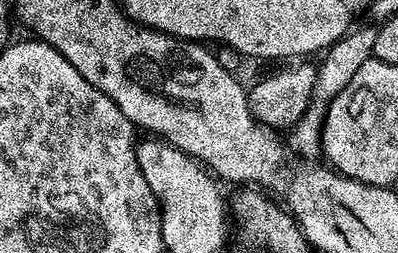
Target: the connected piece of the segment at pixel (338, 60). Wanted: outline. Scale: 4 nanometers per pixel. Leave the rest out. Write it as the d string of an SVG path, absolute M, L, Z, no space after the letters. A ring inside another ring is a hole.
M356 25L348 30L343 37L338 38L334 44L327 47L322 55L323 63L321 61L318 63L317 80L311 93L311 101L289 134L291 137L291 142L289 138L290 149L294 153L296 150L297 153L304 154L307 157L304 159L314 159L311 157L315 153L316 155L320 153L323 144L323 120L327 116L327 105L334 100L337 92L341 92L341 88L345 88L345 84L349 84L349 80L353 80L353 72L359 71L361 64L365 64L373 57L373 40L377 40L377 32L374 25L366 25Z

